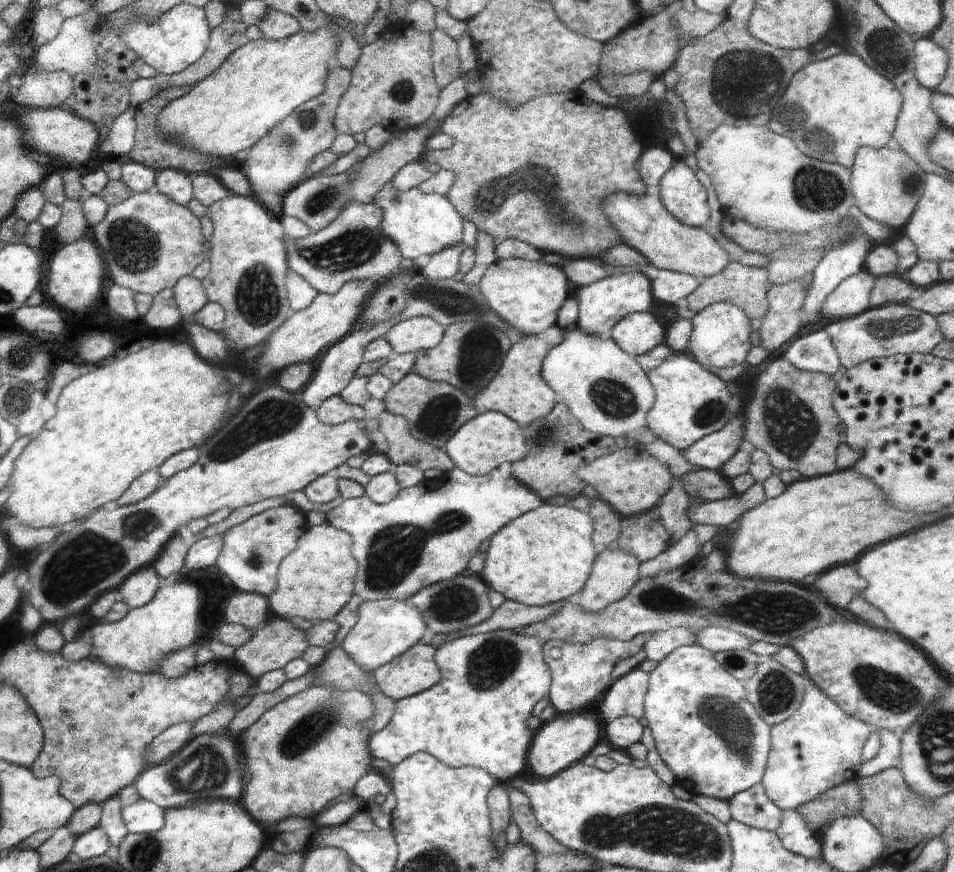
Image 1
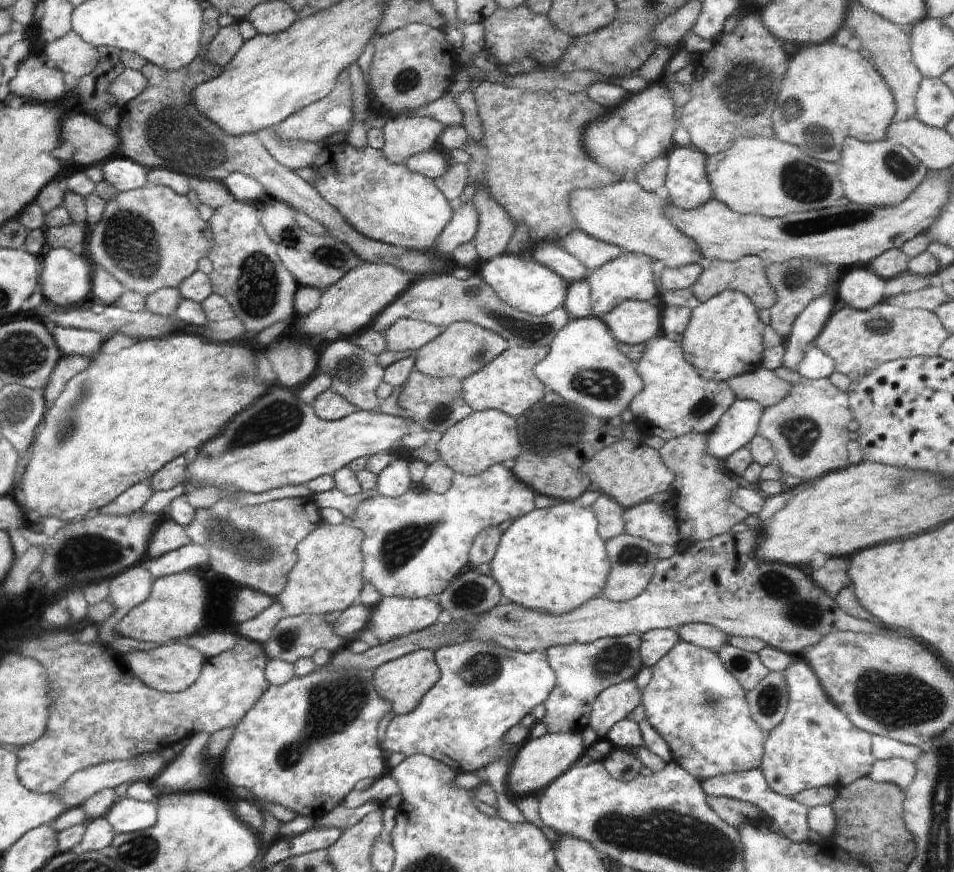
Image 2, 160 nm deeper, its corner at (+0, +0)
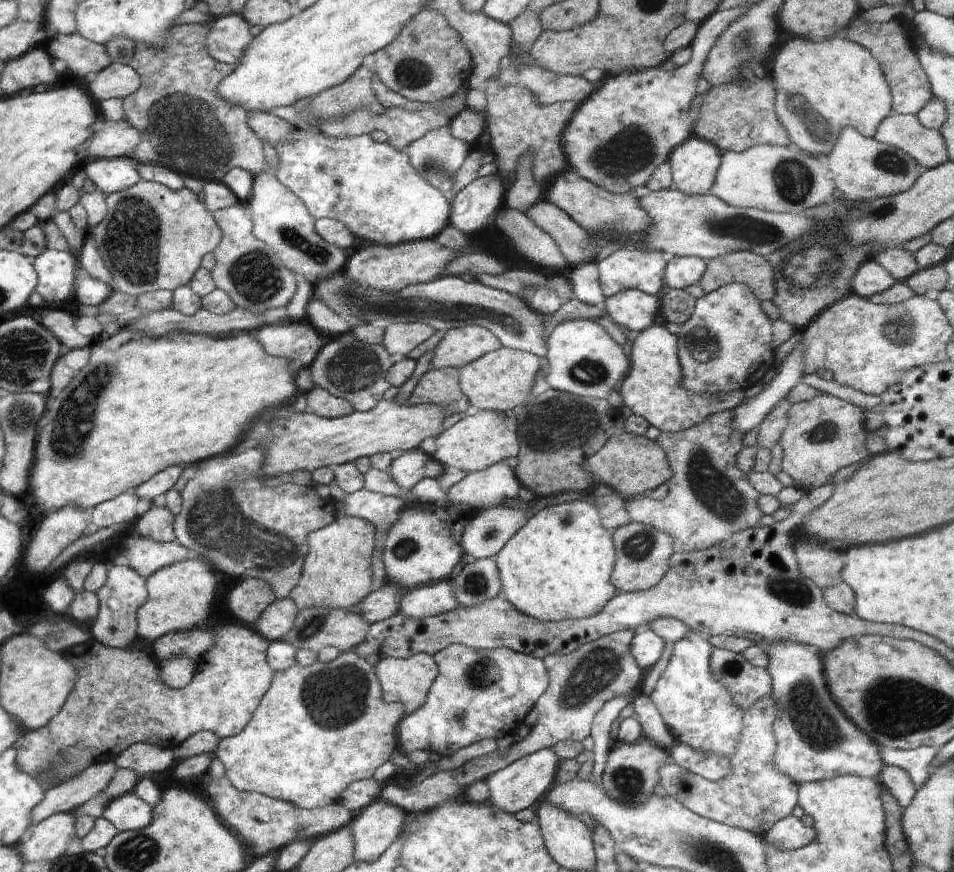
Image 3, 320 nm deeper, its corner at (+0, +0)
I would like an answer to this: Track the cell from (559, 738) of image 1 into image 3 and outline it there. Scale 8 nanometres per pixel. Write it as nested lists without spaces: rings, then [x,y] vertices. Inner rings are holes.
[[[552,748],[542,749],[541,751],[536,751],[528,756],[519,758],[512,764],[490,775],[488,779],[485,779],[490,792],[489,800],[486,803],[511,815],[515,815],[524,809],[530,809],[530,806],[536,800],[540,800],[548,790],[552,789],[554,772],[558,772],[560,762]]]

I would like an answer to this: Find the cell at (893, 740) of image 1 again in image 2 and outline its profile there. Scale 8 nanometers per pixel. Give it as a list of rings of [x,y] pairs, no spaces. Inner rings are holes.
[[[896,757],[895,759],[876,760],[872,765],[869,777],[879,783],[890,783],[905,792],[913,781],[916,772],[915,764]]]

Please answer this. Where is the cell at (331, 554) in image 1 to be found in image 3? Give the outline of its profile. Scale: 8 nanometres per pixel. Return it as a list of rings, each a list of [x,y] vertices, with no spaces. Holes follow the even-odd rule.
[[[345,515],[309,534],[309,552],[301,580],[288,596],[298,610],[312,607],[347,609],[378,588],[372,570],[375,532],[370,521]]]

